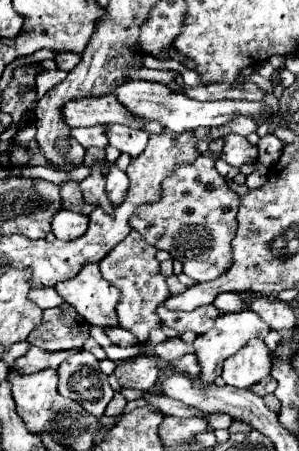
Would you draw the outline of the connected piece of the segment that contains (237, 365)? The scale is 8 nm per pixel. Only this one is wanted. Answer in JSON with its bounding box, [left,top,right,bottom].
[222,339,270,389]

